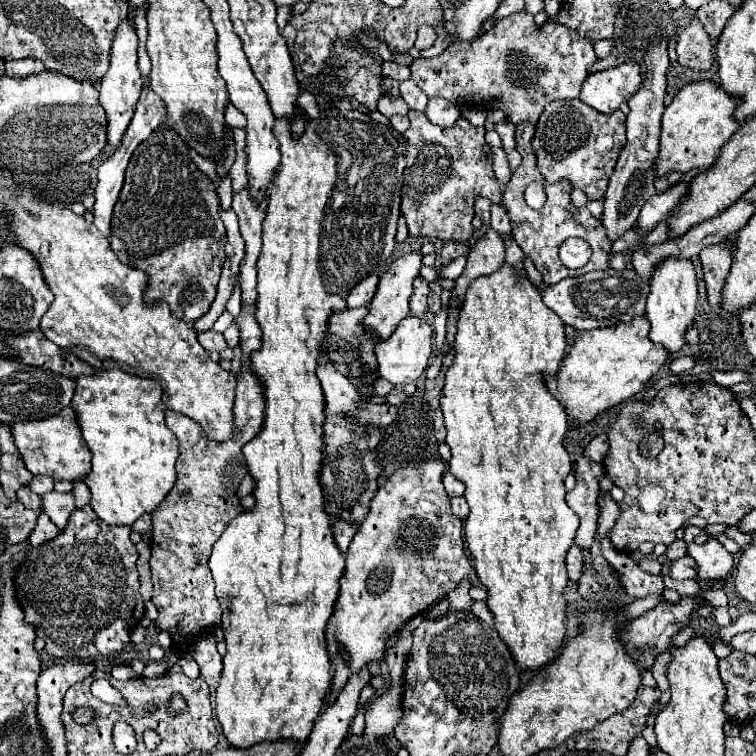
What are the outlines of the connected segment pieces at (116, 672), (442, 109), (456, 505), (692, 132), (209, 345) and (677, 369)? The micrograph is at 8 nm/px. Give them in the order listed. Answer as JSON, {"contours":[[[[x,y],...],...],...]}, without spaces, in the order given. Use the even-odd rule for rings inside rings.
{"contours":[[[[119,664],[119,666],[115,666],[113,672],[111,672],[111,676],[117,678],[117,680],[131,680],[131,678],[137,678],[137,674],[133,672],[133,668],[131,668],[129,664]]],[[[429,98],[427,108],[425,108],[425,116],[427,116],[427,120],[431,124],[447,128],[447,126],[453,126],[457,122],[457,118],[461,116],[461,110],[449,100],[441,100],[441,98],[433,100],[433,98]]],[[[457,496],[457,498],[451,498],[451,510],[457,518],[465,520],[465,516],[469,514],[469,508],[467,508],[467,500],[463,496]]],[[[713,80],[683,86],[661,118],[661,150],[657,164],[653,164],[655,176],[665,176],[669,172],[687,174],[691,168],[709,168],[719,156],[719,148],[739,128],[739,124],[733,122],[737,106],[737,98],[723,92]]],[[[207,330],[203,334],[197,336],[199,338],[199,344],[205,348],[205,350],[215,350],[215,352],[221,352],[225,350],[225,338],[221,332],[215,332],[215,330]]],[[[679,357],[672,360],[670,368],[674,373],[680,375],[683,372],[691,370],[695,366],[696,361],[695,357]]]]}

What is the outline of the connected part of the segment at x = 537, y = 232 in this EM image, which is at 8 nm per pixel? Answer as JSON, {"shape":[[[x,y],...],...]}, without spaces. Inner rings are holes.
{"shape":[[[517,124],[515,128],[515,148],[517,152],[521,154],[523,162],[521,166],[511,174],[511,180],[507,184],[507,190],[503,194],[503,206],[507,208],[507,214],[511,218],[511,226],[513,226],[513,238],[515,242],[521,246],[521,250],[525,252],[525,256],[529,256],[537,270],[541,272],[543,276],[543,282],[545,286],[551,286],[551,284],[557,284],[561,282],[563,278],[569,278],[569,276],[581,276],[585,272],[593,272],[593,270],[605,270],[609,268],[609,250],[611,250],[611,240],[605,236],[605,228],[601,224],[601,220],[593,218],[591,212],[583,206],[583,208],[575,208],[571,204],[571,184],[567,180],[561,180],[561,184],[547,184],[545,178],[541,176],[541,172],[537,172],[537,156],[535,152],[531,150],[531,142],[533,142],[533,132],[535,132],[535,124]],[[529,182],[541,182],[545,186],[545,192],[547,192],[547,202],[543,208],[539,210],[531,210],[527,204],[525,204],[525,198],[523,198],[523,192],[527,188]],[[569,236],[579,236],[583,240],[589,242],[593,254],[591,254],[591,260],[579,268],[579,270],[569,270],[561,264],[559,260],[559,246],[565,238]]]}

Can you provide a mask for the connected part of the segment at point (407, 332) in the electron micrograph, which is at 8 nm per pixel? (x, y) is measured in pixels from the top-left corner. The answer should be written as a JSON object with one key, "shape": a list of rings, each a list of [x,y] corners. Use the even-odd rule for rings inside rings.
{"shape":[[[407,316],[397,326],[393,336],[387,342],[379,342],[375,348],[375,354],[379,360],[379,374],[393,384],[415,382],[423,374],[431,352],[433,352],[433,328],[429,326],[429,322],[417,316]]]}

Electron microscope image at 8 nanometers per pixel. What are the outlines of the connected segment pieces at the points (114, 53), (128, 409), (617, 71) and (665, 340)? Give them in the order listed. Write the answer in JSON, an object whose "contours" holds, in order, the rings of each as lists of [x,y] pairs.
{"contours":[[[[127,18],[121,20],[121,26],[117,26],[115,32],[115,40],[111,46],[111,60],[109,60],[109,72],[105,72],[105,76],[101,78],[99,84],[99,102],[107,112],[107,120],[109,120],[109,128],[107,128],[107,146],[105,146],[105,154],[111,154],[119,144],[121,138],[125,134],[125,128],[129,126],[133,112],[135,112],[135,104],[139,100],[141,94],[141,72],[137,68],[137,48],[139,48],[139,38],[135,32],[133,22],[129,22]]],[[[117,368],[99,370],[95,376],[79,376],[75,396],[71,400],[77,412],[83,438],[93,454],[93,470],[85,478],[91,490],[91,508],[105,524],[131,526],[145,512],[153,512],[175,484],[175,460],[179,456],[177,436],[165,424],[165,404],[161,400],[161,384],[151,378],[125,374]]],[[[625,62],[621,66],[589,74],[579,100],[597,112],[613,114],[623,102],[627,102],[641,86],[641,70],[635,62]]],[[[667,258],[661,262],[651,278],[651,294],[647,298],[647,320],[651,322],[649,330],[649,340],[659,342],[665,346],[667,354],[673,356],[679,352],[687,342],[685,342],[685,332],[687,328],[693,326],[695,314],[697,314],[697,278],[695,278],[695,268],[691,260],[677,260],[677,258]]]]}

